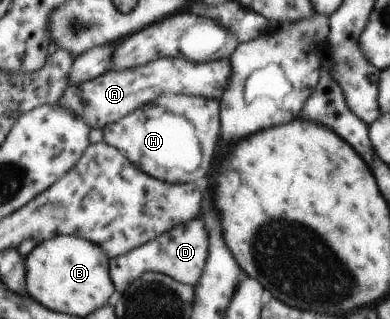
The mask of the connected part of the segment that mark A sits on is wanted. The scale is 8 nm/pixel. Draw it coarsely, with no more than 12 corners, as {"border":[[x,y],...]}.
{"border":[[160,58],[70,83],[56,104],[91,130],[160,95],[218,100],[232,68]]}

